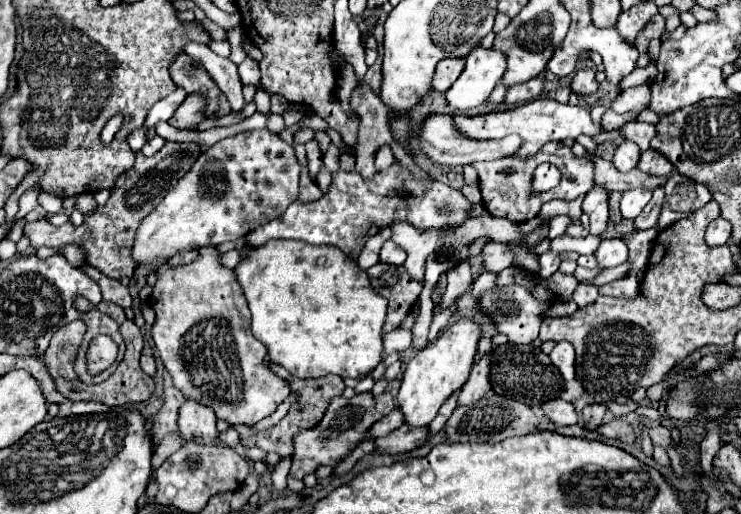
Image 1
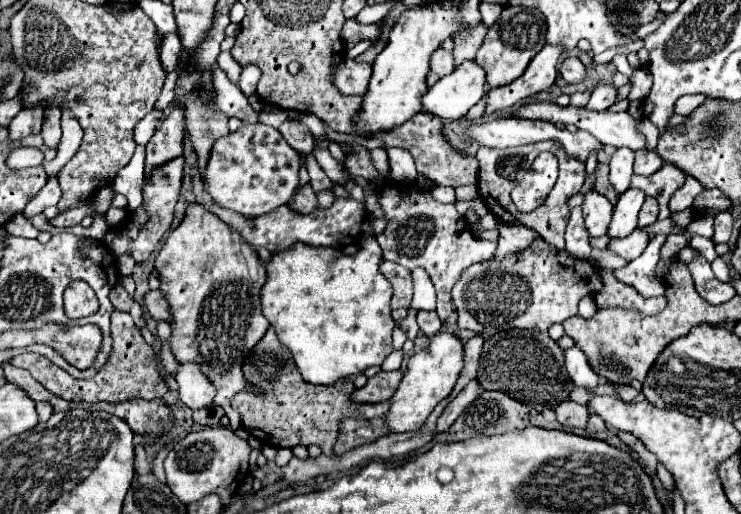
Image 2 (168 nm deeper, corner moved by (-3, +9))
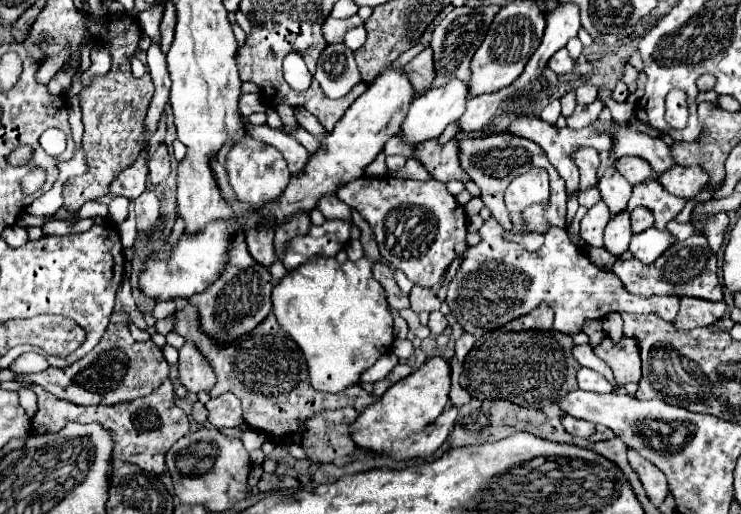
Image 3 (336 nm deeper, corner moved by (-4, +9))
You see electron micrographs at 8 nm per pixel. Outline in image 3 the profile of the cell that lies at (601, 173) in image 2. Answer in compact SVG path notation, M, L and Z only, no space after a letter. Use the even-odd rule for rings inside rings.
M577 148L571 154L571 158L581 174L581 190L591 188L589 182L593 182L593 186L597 186L597 168L599 168L597 150L595 148Z

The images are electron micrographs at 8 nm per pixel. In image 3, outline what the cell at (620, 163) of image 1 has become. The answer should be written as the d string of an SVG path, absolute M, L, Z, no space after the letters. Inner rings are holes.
M613 166L603 174L603 178L599 180L597 186L599 186L601 200L609 206L611 216L615 216L627 208L627 200L631 196L633 186Z

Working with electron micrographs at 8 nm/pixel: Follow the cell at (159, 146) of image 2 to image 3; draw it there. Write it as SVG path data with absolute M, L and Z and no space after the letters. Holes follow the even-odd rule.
M163 144L163 146L159 146L155 150L155 154L149 160L149 178L151 178L153 184L159 184L159 182L163 182L169 176L169 172L171 172L169 156L167 156L167 148Z

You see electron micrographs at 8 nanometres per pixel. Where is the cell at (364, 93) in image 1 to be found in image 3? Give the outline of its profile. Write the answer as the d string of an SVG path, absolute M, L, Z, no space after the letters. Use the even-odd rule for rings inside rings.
M343 42L325 46L315 78L327 98L343 98L355 84L361 82L353 52Z

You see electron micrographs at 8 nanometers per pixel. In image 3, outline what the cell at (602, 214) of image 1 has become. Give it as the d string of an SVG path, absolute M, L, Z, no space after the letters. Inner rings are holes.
M597 202L593 208L587 210L587 214L581 220L581 230L579 230L585 244L603 246L603 230L605 230L609 218L611 218L611 214L603 202Z

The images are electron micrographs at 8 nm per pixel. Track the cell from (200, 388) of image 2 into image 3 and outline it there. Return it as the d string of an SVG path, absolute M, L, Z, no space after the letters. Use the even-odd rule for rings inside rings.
M185 342L179 350L179 376L181 384L195 394L199 390L211 390L215 384L213 366L205 360L197 346L193 346L193 342Z

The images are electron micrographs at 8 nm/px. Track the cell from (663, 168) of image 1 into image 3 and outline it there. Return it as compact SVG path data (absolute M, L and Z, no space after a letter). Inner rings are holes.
M633 156L619 158L619 160L613 162L613 166L633 186L649 180L651 174L653 174L653 170L651 170L651 166L647 166L647 162L643 162L641 158L633 158Z

